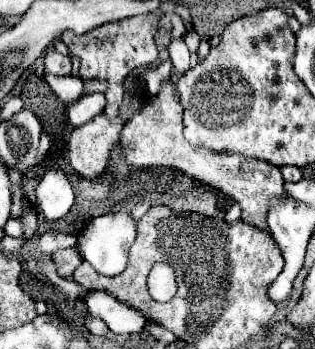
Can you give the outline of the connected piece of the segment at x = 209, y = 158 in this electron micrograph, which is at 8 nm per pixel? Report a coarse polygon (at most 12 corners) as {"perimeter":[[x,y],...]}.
{"perimeter":[[175,85],[123,125],[129,169],[175,167],[241,205],[267,233],[287,195],[279,167],[191,147]]}

